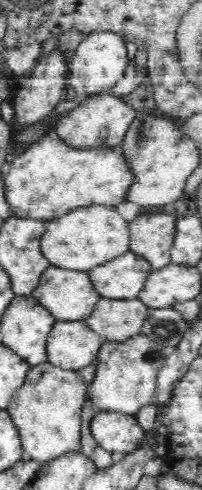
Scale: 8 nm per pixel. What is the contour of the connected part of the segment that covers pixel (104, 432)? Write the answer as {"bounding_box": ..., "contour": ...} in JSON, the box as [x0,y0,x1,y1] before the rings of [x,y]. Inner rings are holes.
{"bounding_box":[90,411,147,453],"contour":[[[100,411],[90,421],[90,430],[98,446],[111,453],[129,453],[147,442],[147,433],[134,415]]]}

